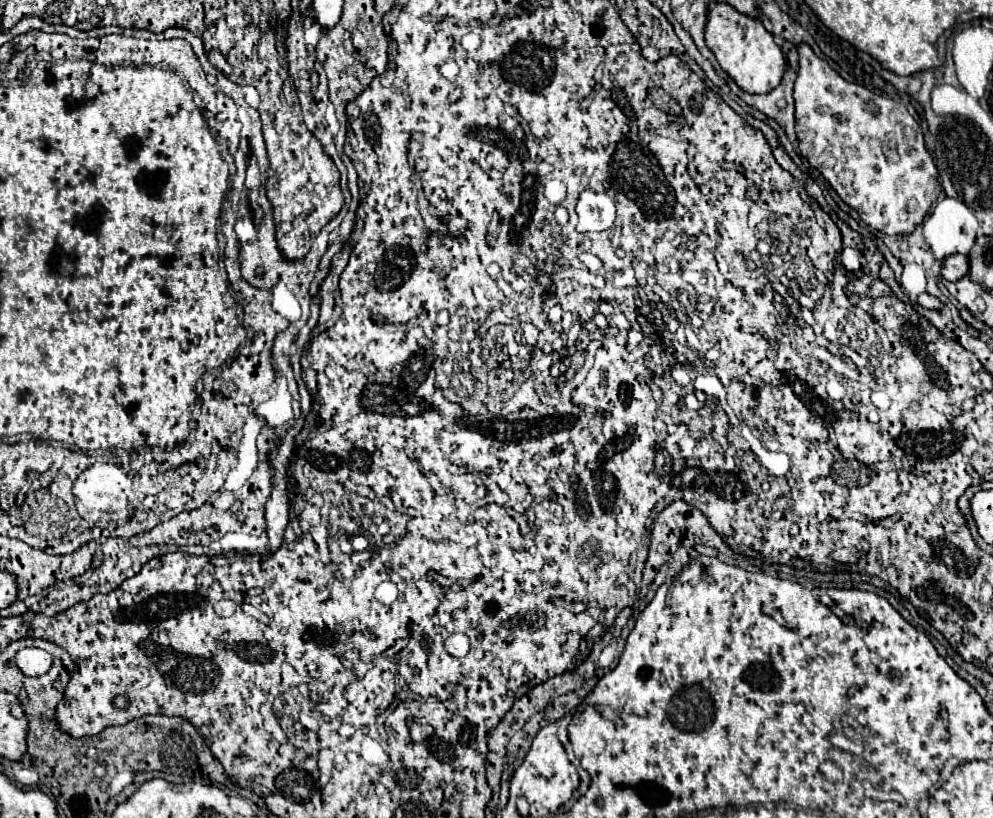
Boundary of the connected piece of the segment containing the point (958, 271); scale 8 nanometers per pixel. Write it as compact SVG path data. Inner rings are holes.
M949 255L949 257L945 257L941 275L947 281L959 281L961 277L965 277L967 275L967 255Z

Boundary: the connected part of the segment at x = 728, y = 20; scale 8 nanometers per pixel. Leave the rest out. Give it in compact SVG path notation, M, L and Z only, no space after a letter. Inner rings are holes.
M715 3L707 15L707 31L705 31L707 47L715 53L723 71L747 93L767 93L773 91L787 69L785 57L773 35L763 27L759 19L747 17L733 9L727 3Z

